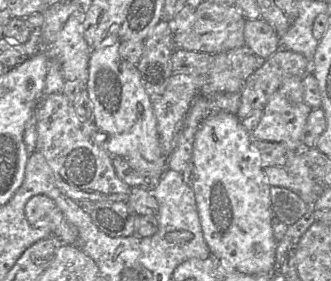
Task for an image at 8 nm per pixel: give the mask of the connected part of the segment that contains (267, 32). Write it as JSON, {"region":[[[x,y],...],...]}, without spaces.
{"region":[[[262,18],[246,20],[245,46],[257,57],[267,59],[281,48],[280,37]]]}

